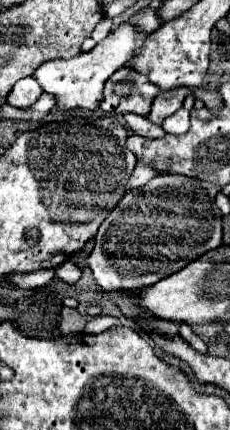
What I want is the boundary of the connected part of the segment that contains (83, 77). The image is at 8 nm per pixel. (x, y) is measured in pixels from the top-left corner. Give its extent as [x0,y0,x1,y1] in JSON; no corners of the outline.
[33,16,135,112]

